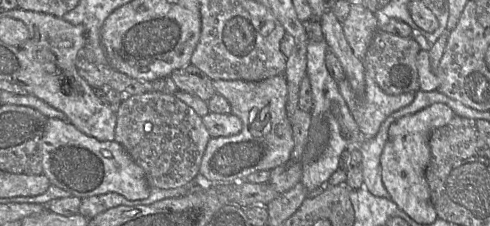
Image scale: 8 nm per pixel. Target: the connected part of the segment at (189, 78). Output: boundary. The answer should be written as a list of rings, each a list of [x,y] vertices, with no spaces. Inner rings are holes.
[[[192,64],[174,70],[170,76],[179,90],[195,95],[203,101],[207,102],[216,94],[213,80]]]

